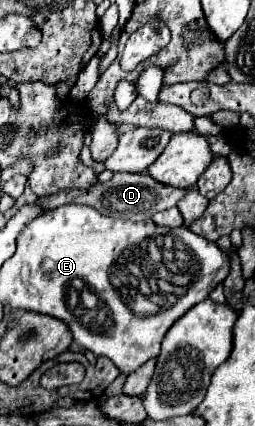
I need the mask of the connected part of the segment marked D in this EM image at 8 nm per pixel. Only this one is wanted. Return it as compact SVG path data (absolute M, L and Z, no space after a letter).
M115 173L109 181L105 181L105 183L97 181L95 187L87 187L85 191L59 191L53 195L37 197L37 201L41 203L41 207L45 207L45 211L67 205L67 203L83 203L83 205L95 207L105 217L141 221L141 219L149 219L151 215L177 205L177 201L183 195L185 195L185 189L163 185L163 183L151 179L147 173Z

